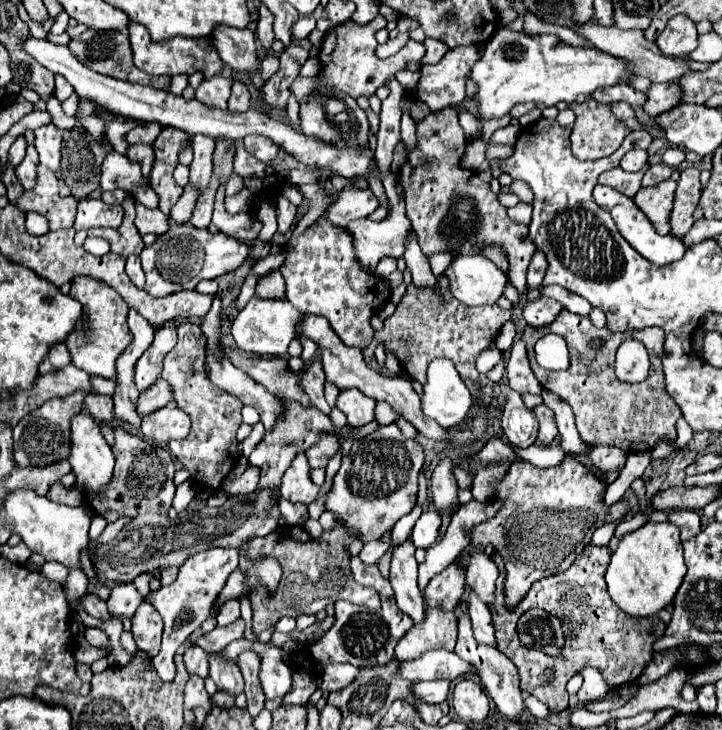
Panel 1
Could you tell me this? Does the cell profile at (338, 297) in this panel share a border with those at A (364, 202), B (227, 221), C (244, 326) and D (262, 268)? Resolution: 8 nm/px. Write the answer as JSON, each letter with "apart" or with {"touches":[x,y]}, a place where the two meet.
{"A":{"touches":[332,222]},"B":"apart","C":{"touches":[294,306]},"D":{"touches":[283,260]}}

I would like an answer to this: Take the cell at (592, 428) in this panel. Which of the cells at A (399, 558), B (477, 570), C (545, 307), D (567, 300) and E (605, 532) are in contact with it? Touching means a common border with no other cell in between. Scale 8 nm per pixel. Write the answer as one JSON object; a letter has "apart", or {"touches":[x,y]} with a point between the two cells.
{"A":"apart","B":"apart","C":{"touches":[547,325]},"D":{"touches":[574,313]},"E":"apart"}

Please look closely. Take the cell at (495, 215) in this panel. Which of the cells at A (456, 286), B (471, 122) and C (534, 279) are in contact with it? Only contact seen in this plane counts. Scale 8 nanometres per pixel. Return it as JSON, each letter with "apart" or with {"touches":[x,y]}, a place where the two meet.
{"A":{"touches":[466,254]},"B":{"touches":[459,123]},"C":{"touches":[526,270]}}

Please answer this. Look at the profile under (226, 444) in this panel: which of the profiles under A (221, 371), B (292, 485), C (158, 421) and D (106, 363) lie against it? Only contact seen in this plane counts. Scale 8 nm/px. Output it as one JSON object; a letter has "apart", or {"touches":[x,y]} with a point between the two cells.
{"A":{"touches":[218,386]},"B":"apart","C":{"touches":[190,423]},"D":"apart"}

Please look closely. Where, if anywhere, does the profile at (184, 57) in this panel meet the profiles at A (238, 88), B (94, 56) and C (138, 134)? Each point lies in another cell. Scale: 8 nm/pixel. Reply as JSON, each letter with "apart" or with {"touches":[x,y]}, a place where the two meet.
{"A":"apart","B":{"touches":[139,67]},"C":"apart"}

